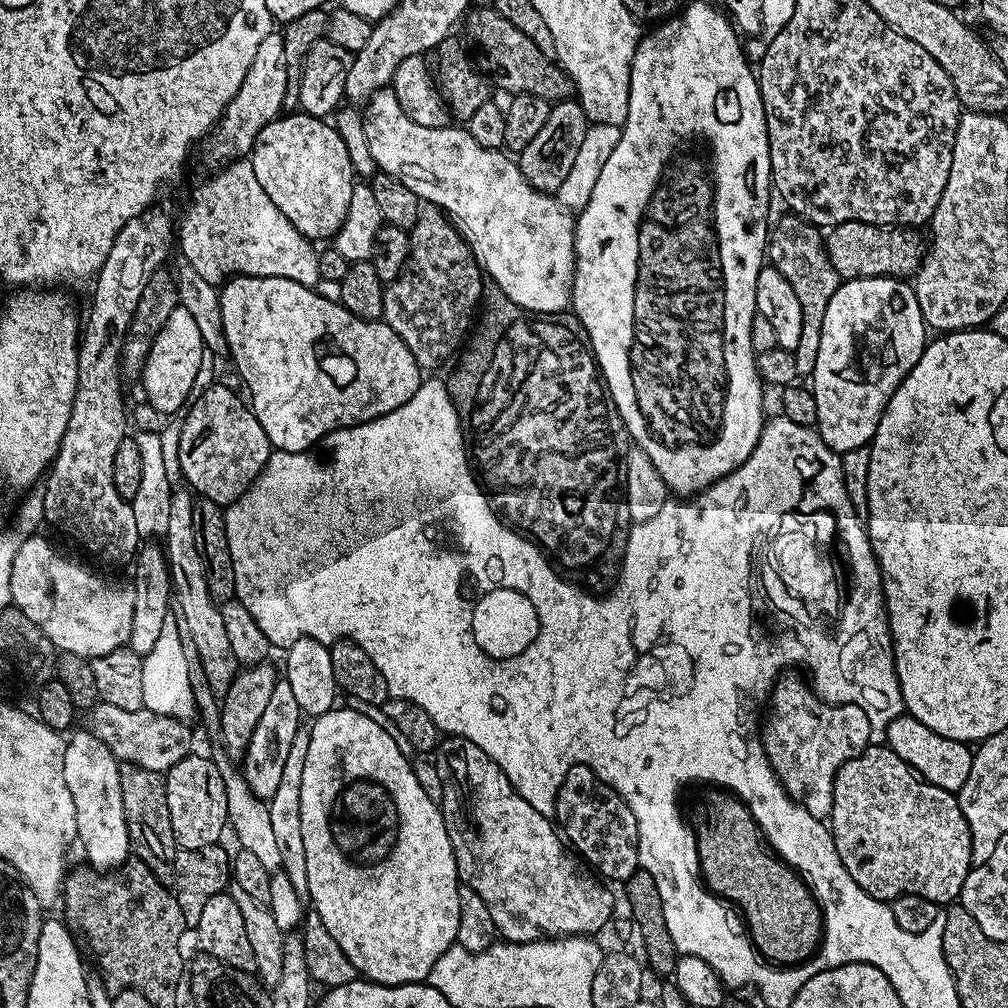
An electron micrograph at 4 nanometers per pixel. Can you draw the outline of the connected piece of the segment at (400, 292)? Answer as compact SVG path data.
M421 203L418 222L414 222L414 226L408 232L408 241L408 261L405 262L398 278L389 280L386 284L382 319L390 326L390 330L394 330L394 334L398 334L398 338L402 338L402 342L406 342L410 354L414 354L421 369L428 370L438 367L447 356L455 357L458 349L465 343L466 333L473 323L474 313L480 303L480 291L484 280L476 255L456 229L455 223L445 218L435 204Z

